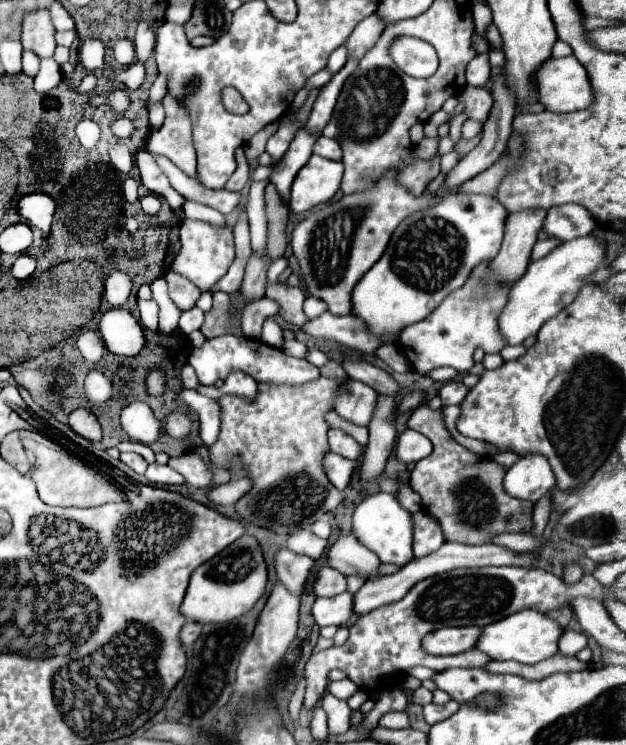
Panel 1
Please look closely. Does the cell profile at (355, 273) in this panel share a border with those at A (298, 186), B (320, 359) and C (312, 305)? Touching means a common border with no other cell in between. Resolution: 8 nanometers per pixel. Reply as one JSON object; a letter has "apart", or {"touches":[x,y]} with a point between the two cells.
{"A":{"touches":[316,207]},"B":"apart","C":{"touches":[321,300]}}

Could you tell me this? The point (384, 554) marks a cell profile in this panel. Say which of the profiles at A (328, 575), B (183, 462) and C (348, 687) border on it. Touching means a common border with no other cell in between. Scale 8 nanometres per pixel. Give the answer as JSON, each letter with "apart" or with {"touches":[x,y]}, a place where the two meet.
{"A":"apart","B":"apart","C":"apart"}

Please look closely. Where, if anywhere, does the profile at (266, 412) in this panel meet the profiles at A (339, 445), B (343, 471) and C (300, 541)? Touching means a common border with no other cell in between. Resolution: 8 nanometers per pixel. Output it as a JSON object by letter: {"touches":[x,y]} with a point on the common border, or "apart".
{"A":{"touches":[327,439]},"B":{"touches":[326,474]},"C":{"touches":[298,529]}}

